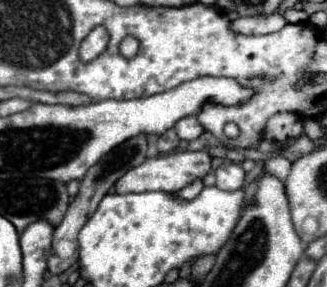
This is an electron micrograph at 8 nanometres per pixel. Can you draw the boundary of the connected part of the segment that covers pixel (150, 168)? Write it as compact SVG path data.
M181 151L181 153L169 153L163 157L153 157L145 159L139 167L129 169L117 185L117 193L143 193L143 191L165 191L165 193L175 193L195 179L203 179L211 171L211 157L205 151Z

